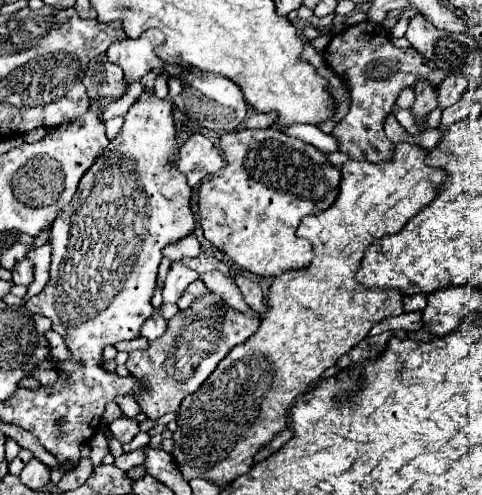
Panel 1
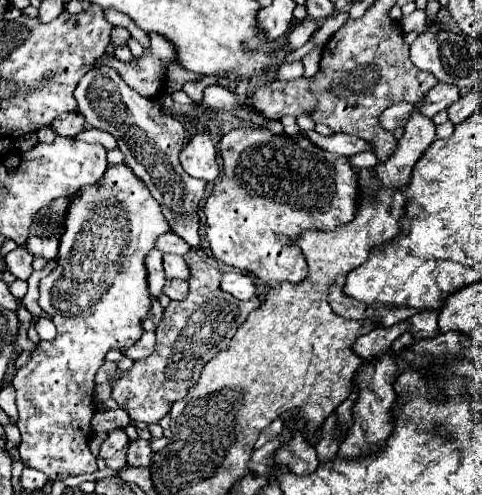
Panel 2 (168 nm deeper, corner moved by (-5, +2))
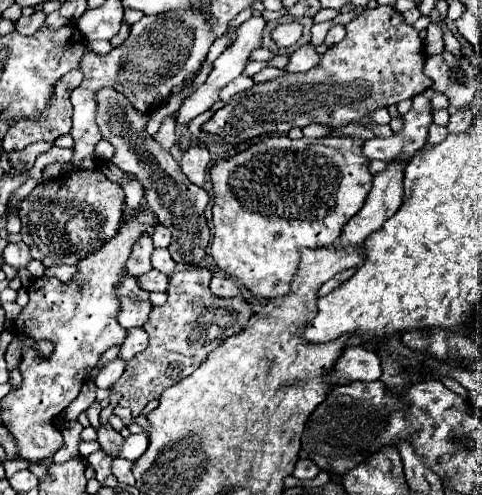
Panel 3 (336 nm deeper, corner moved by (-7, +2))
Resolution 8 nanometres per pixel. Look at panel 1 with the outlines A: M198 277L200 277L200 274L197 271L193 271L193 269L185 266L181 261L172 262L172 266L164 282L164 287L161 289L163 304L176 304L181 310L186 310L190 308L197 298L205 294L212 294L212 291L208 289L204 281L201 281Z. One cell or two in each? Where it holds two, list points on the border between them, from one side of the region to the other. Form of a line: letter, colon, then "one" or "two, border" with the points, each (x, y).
A: two, border (198, 279), (196, 278), (183, 291), (175, 303)

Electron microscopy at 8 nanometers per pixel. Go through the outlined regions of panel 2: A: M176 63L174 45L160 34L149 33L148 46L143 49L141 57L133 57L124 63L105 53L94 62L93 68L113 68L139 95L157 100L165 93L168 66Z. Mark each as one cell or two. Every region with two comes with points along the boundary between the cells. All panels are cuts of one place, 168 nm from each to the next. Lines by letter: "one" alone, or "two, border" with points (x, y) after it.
A: one

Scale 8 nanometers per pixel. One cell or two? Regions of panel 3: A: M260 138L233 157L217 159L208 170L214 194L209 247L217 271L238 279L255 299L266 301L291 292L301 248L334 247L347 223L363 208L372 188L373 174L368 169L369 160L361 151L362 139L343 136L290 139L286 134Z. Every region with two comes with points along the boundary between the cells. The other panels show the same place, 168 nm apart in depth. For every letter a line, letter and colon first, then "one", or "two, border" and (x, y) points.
A: one

